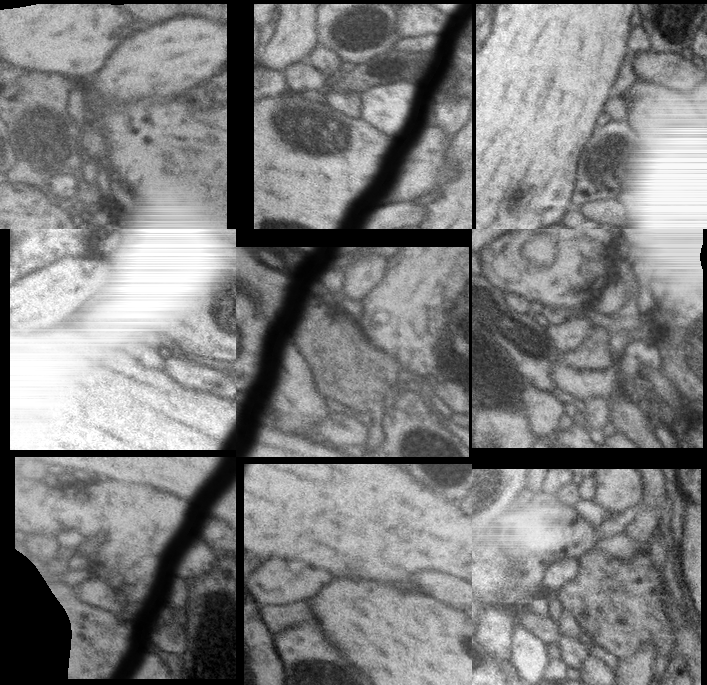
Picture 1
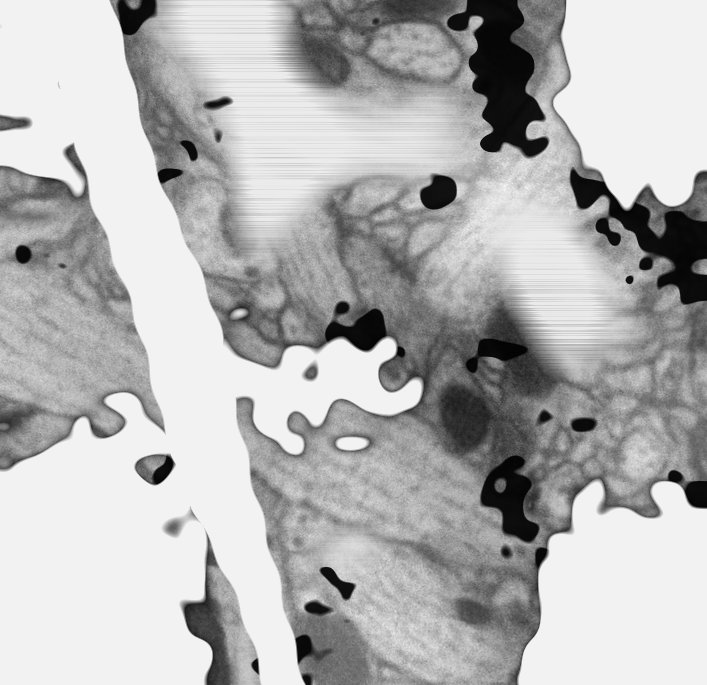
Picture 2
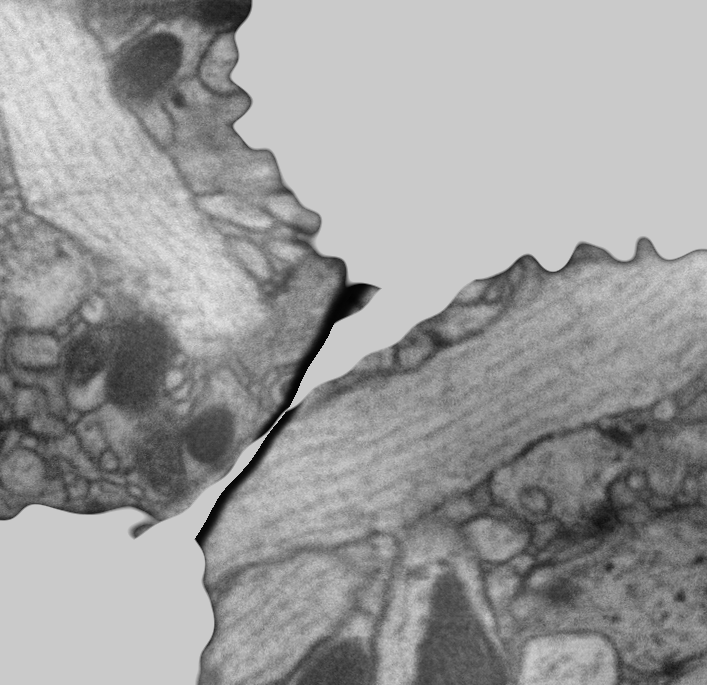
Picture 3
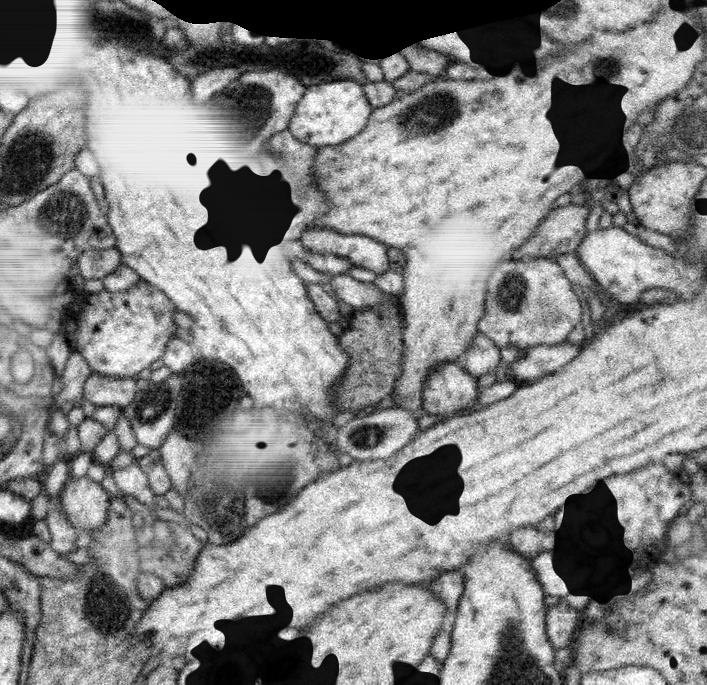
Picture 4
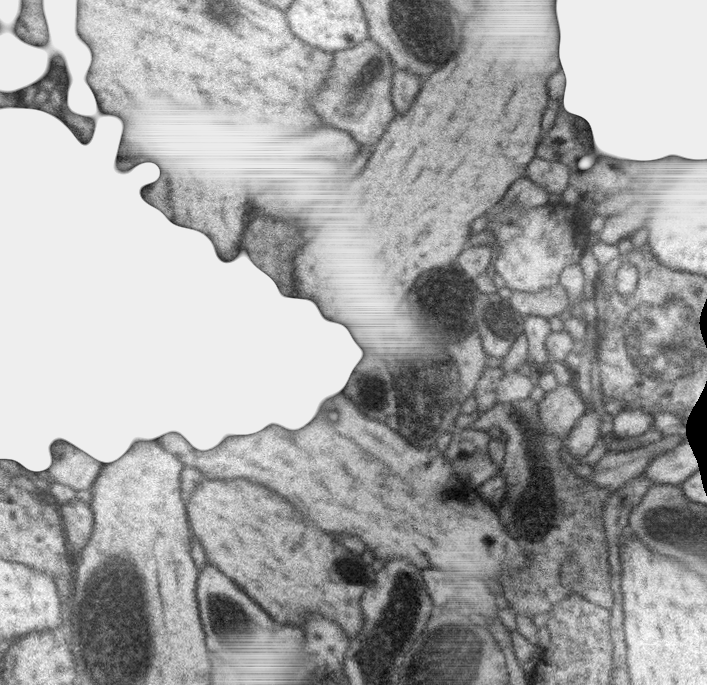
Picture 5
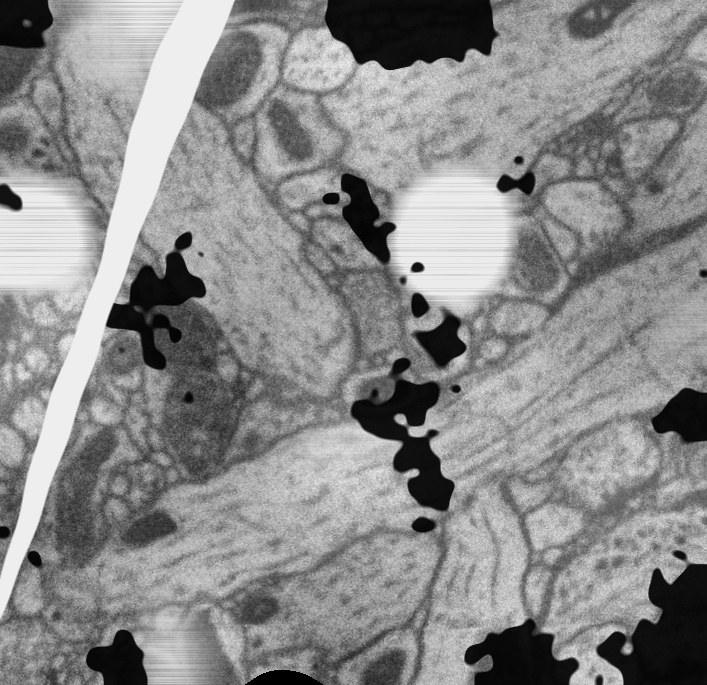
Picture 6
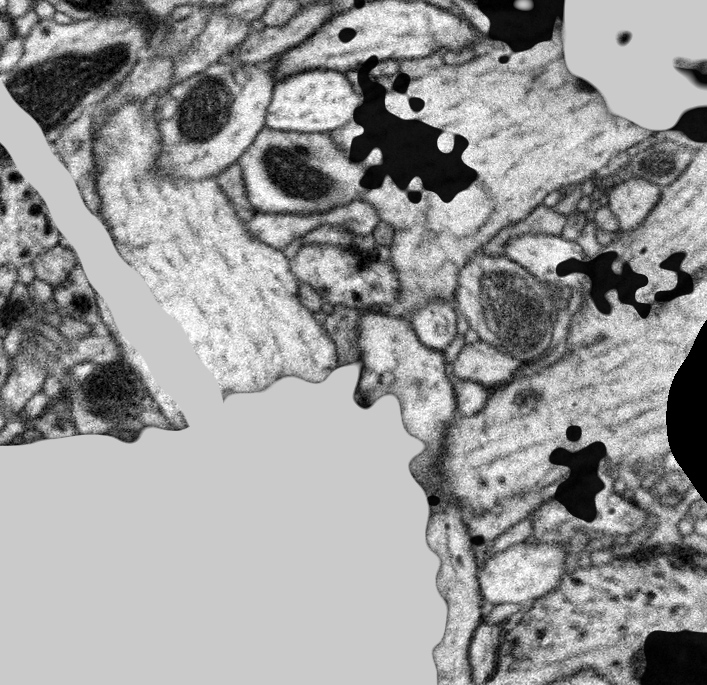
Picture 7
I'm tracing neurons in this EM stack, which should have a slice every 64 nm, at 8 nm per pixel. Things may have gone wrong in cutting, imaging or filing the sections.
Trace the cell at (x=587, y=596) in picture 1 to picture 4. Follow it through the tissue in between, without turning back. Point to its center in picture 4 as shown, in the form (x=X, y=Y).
(x=82, y=644)

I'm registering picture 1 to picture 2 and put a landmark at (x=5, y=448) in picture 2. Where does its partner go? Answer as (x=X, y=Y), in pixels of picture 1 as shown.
(x=75, y=521)

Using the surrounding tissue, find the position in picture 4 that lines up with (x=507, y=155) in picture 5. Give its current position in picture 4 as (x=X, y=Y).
(x=144, y=245)

